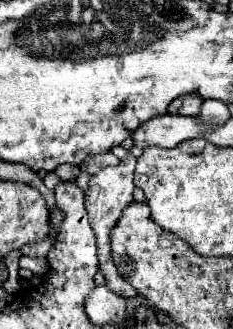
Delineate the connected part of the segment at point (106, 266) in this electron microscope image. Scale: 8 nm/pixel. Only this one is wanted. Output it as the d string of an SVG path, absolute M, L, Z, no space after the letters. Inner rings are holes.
M129 153L125 159L121 159L121 163L117 167L105 167L101 169L97 175L93 175L89 179L89 189L85 191L85 209L89 213L89 223L91 223L91 229L95 231L97 235L97 247L99 247L99 269L105 273L105 279L107 279L107 287L115 293L119 293L121 297L135 297L137 291L125 283L111 257L109 257L109 233L113 229L113 225L117 223L117 217L121 217L121 211L123 207L127 207L131 201L133 201L133 171L135 171L135 157Z

